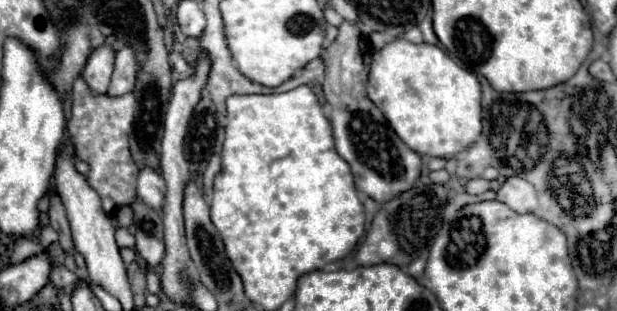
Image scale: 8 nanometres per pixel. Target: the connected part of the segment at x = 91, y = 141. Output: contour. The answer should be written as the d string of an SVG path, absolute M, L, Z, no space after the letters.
M83 77L73 83L73 109L71 119L67 123L67 133L71 135L77 147L77 159L83 159L89 165L87 181L97 191L103 203L103 211L107 215L115 215L115 211L123 205L131 205L137 199L135 183L139 169L135 167L127 137L131 133L131 123L135 119L135 95L127 93L121 97L111 95L95 95Z

